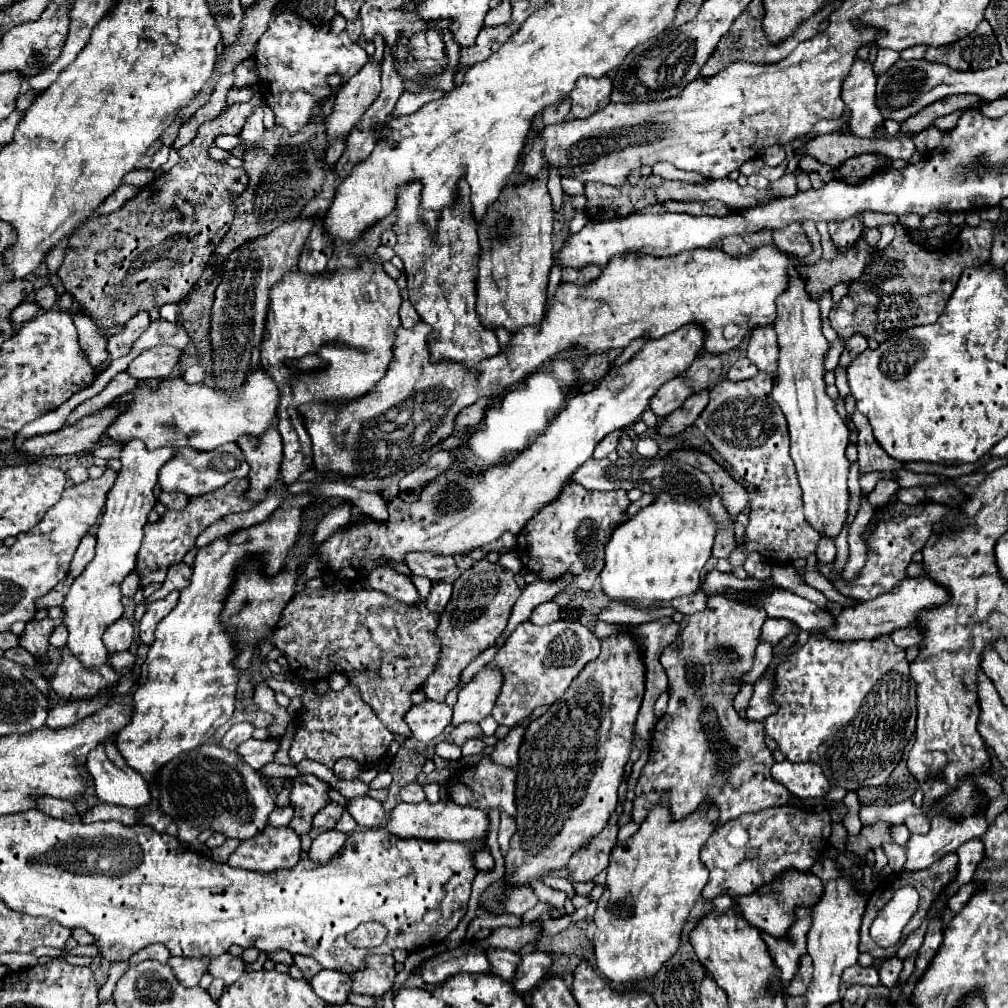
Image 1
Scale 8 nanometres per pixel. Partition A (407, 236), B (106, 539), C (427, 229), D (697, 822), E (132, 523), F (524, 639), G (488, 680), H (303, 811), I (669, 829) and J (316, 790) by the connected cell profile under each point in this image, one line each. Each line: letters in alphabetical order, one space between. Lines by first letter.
A C
B E
D I
F
G
H J

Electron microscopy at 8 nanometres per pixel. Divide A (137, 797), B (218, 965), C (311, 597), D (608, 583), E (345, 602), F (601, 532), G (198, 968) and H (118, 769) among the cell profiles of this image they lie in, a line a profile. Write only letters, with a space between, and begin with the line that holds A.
A H
B
C E
D
F
G

